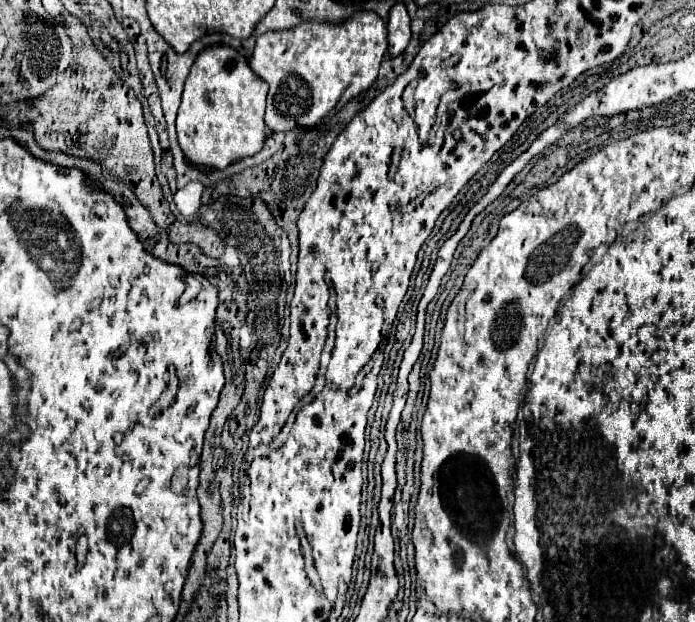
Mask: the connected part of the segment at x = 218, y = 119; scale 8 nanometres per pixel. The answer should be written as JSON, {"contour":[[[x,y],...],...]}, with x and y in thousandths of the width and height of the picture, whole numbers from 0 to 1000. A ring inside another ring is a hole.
{"contour":[[[309,71],[286,87],[269,122],[255,183],[255,222],[272,260],[321,273],[347,254],[370,248],[387,219],[387,206],[378,196],[381,154],[384,135],[364,119],[341,80]]]}

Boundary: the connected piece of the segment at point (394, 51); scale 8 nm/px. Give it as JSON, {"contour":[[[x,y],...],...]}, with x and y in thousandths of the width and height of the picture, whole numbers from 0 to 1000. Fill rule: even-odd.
{"contour":[[[571,3],[563,19],[560,19],[560,29],[557,29],[557,48],[560,48],[560,87],[563,90],[571,90],[577,87],[586,71],[588,71],[588,61],[591,61],[591,45],[588,45],[588,23],[586,23],[586,13],[583,6]]]}

